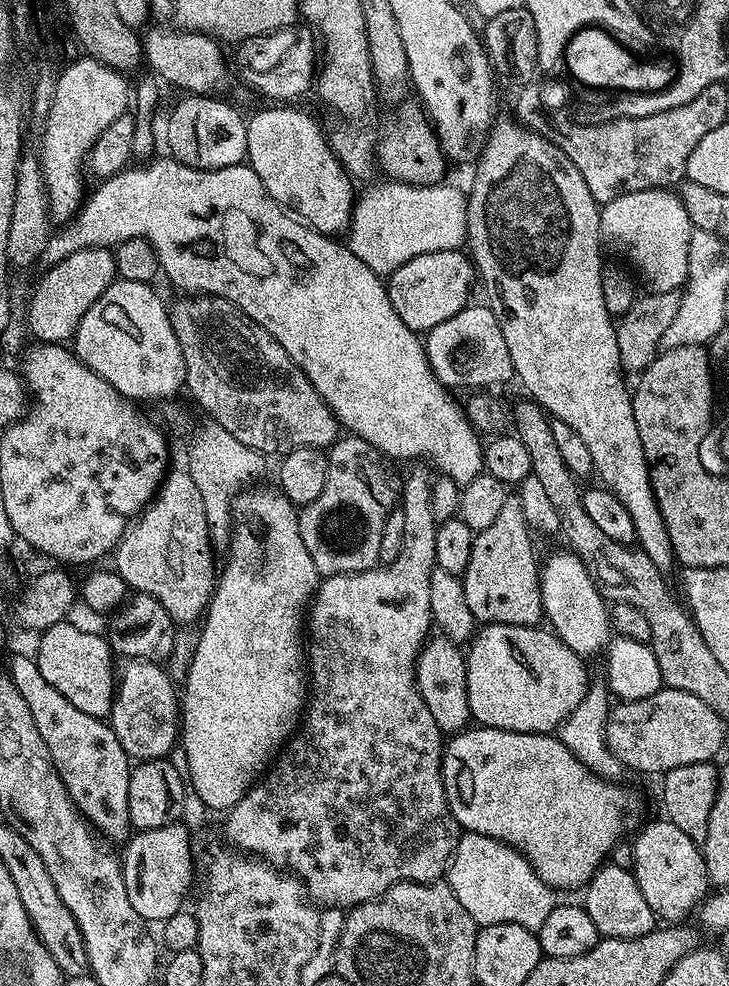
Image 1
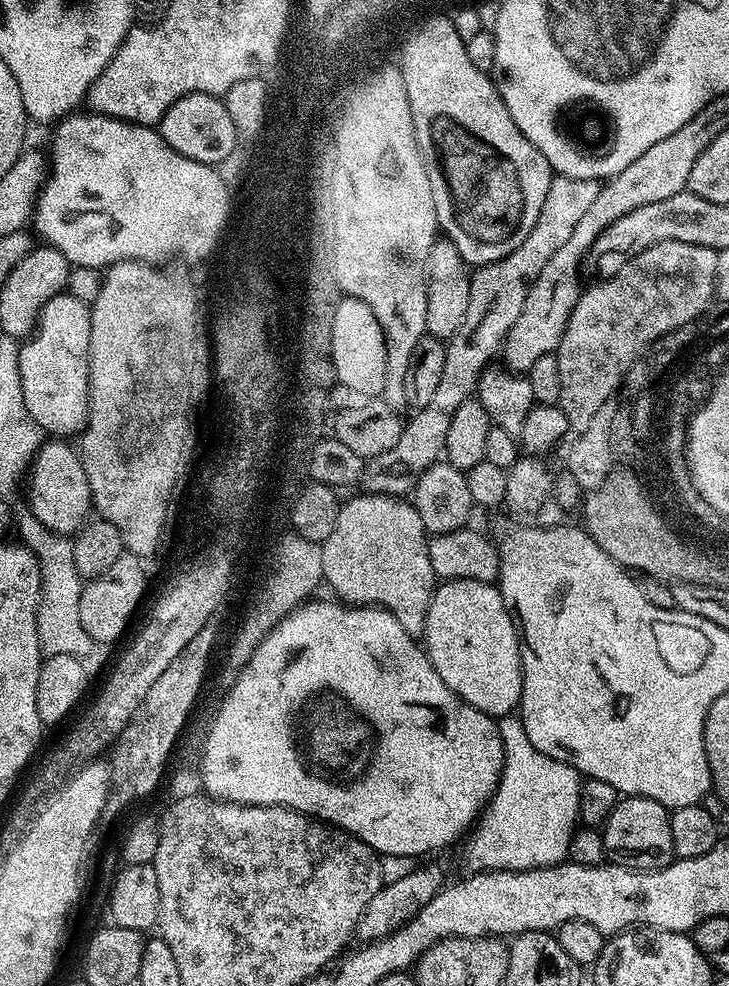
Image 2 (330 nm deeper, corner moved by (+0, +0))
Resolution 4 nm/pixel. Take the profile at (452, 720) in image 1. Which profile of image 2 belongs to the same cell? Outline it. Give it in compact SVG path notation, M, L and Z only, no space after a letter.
M363 494L353 500L345 499L340 505L338 522L330 530L330 538L322 542L323 583L337 592L339 599L348 606L375 606L389 612L413 638L424 635L426 610L437 587L438 578L428 557L429 537L418 518L415 503L387 494Z

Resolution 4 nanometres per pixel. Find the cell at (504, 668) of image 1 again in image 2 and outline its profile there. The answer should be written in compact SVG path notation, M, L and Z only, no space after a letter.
M441 583L426 610L422 644L438 678L465 704L493 718L517 711L522 694L520 633L495 583Z

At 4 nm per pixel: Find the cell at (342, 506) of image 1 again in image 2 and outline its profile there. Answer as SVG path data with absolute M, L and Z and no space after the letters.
M557 175L550 182L550 188L545 196L545 201L541 204L541 210L531 221L532 229L528 232L528 237L517 246L516 249L505 251L499 258L492 260L491 263L485 263L477 267L470 276L470 298L466 302L466 310L463 318L458 322L458 326L452 331L451 336L447 337L446 347L444 349L444 365L438 378L438 384L434 386L434 394L425 404L419 405L415 409L416 413L412 416L412 424L416 429L412 433L407 433L406 442L399 445L398 450L391 454L385 454L379 458L373 459L370 466L365 467L362 477L362 484L365 484L367 491L372 494L387 494L397 498L404 498L409 495L416 487L416 480L420 473L428 467L430 460L420 453L420 448L428 448L432 458L439 457L444 450L446 442L446 430L450 428L450 418L454 416L454 410L465 400L471 397L476 391L476 382L480 377L482 369L488 356L492 355L503 345L505 336L509 329L518 318L518 314L524 305L524 299L528 293L528 285L536 279L536 276L542 270L542 266L566 242L566 238L573 233L573 228L586 212L586 206L596 197L598 184L595 179L576 179L568 175Z

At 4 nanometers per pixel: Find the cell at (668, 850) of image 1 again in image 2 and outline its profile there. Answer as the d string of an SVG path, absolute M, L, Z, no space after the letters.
M624 796L617 799L602 829L605 857L621 868L634 868L637 872L654 872L657 868L665 868L674 859L669 815L669 809L654 802L654 798Z

